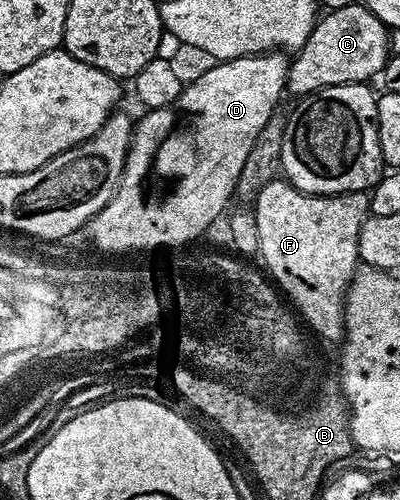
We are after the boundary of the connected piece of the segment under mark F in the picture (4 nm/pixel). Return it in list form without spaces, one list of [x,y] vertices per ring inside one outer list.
[[[274,180],[268,182],[257,193],[255,199],[255,209],[252,211],[255,216],[255,224],[259,228],[259,257],[265,261],[264,269],[268,277],[275,283],[276,289],[287,299],[289,306],[299,315],[300,321],[321,338],[326,338],[329,342],[340,343],[345,336],[345,296],[349,293],[349,283],[353,281],[353,275],[359,269],[359,259],[357,257],[357,245],[359,244],[359,232],[369,214],[369,194],[358,192],[356,194],[304,194],[297,190],[288,180]]]

